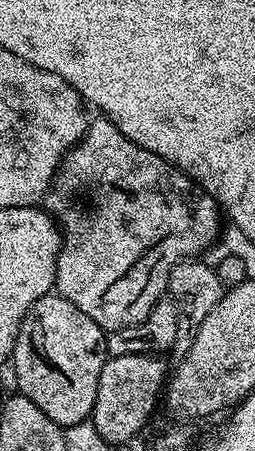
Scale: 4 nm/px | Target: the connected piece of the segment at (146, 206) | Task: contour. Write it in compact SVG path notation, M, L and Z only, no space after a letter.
M107 117L95 119L89 120L82 139L60 160L42 205L56 218L62 234L60 254L56 256L55 292L74 303L78 311L86 311L100 329L111 331L142 323L150 315L154 303L165 296L168 270L216 242L222 230L222 210L202 186L175 165L126 139Z

